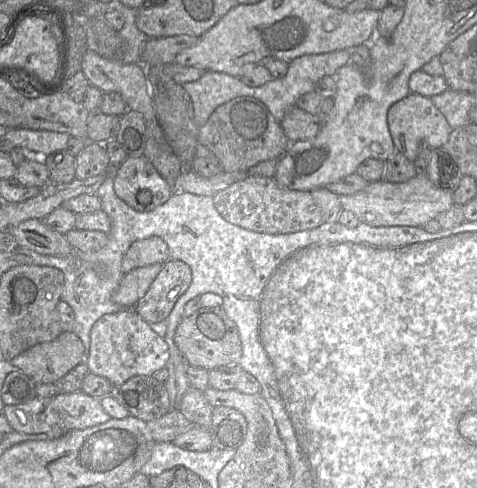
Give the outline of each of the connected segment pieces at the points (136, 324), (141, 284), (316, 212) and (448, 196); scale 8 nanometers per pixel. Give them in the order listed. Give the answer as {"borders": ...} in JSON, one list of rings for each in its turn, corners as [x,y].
{"borders":[[[[122,309],[100,317],[90,332],[90,350],[86,362],[90,373],[105,377],[114,386],[137,375],[153,375],[166,367],[170,357],[165,339],[141,318],[135,309]]],[[[155,263],[125,273],[119,286],[112,293],[112,300],[123,308],[134,308],[148,291],[162,266],[161,263]]],[[[247,176],[218,191],[213,200],[225,220],[255,232],[292,233],[312,229],[324,223],[322,210],[309,191],[284,188],[273,177]]],[[[416,174],[405,182],[378,180],[370,182],[363,190],[341,195],[342,209],[353,212],[360,222],[371,226],[419,226],[438,217],[453,204],[453,192],[437,187],[427,175]]]]}

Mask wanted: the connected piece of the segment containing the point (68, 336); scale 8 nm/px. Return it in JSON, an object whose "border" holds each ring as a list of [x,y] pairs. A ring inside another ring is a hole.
{"border":[[[63,331],[49,342],[39,343],[9,361],[35,383],[55,383],[83,362],[84,345],[74,333]]]}

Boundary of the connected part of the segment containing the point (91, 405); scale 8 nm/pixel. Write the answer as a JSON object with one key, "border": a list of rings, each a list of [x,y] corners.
{"border":[[[81,390],[59,393],[53,397],[53,401],[67,431],[90,428],[111,419],[99,398],[89,396]]]}

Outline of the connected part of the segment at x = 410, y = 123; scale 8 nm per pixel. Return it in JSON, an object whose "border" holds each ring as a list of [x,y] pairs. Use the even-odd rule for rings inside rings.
{"border":[[[410,93],[407,97],[392,105],[388,110],[387,122],[397,152],[412,162],[422,148],[442,148],[453,130],[431,99],[417,93]]]}

